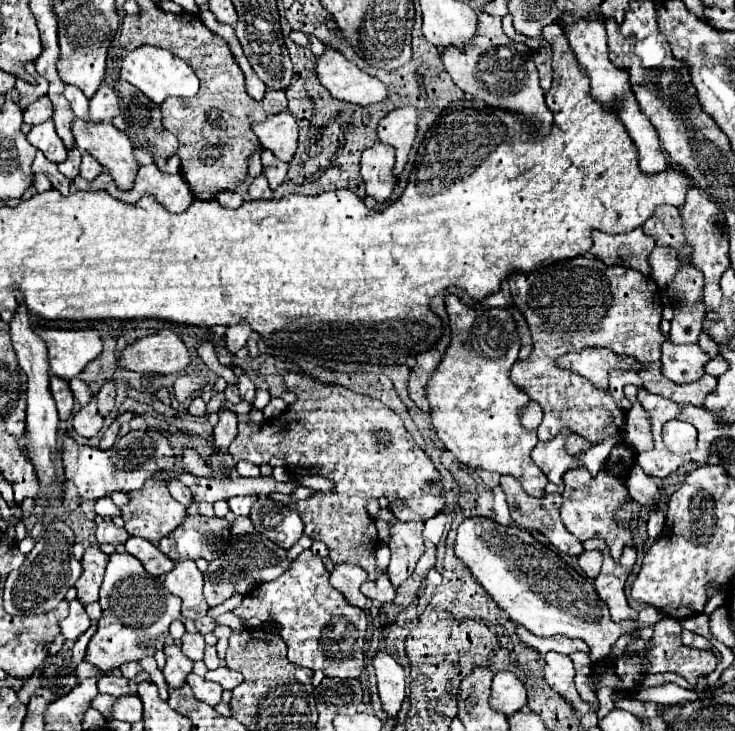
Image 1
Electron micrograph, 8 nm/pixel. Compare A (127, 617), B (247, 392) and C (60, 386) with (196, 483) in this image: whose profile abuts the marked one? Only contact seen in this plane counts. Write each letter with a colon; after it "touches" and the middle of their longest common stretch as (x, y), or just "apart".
A: apart
B: apart
C: apart

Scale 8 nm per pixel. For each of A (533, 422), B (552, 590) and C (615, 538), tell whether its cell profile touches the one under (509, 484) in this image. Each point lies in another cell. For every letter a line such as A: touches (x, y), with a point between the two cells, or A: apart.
A: apart
B: touches (521, 527)
C: touches (565, 525)

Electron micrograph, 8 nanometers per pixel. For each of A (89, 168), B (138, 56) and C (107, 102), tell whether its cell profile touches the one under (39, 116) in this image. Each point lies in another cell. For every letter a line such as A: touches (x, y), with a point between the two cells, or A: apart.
A: apart
B: apart
C: apart

